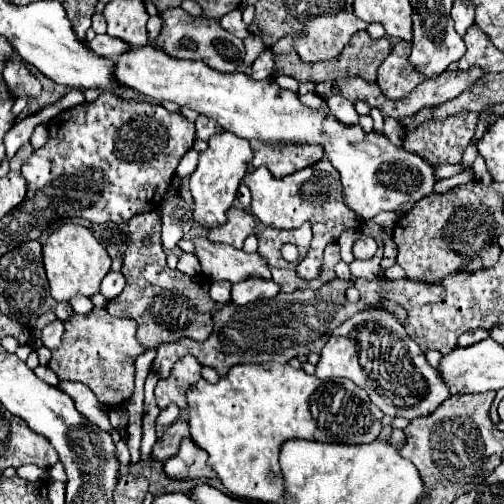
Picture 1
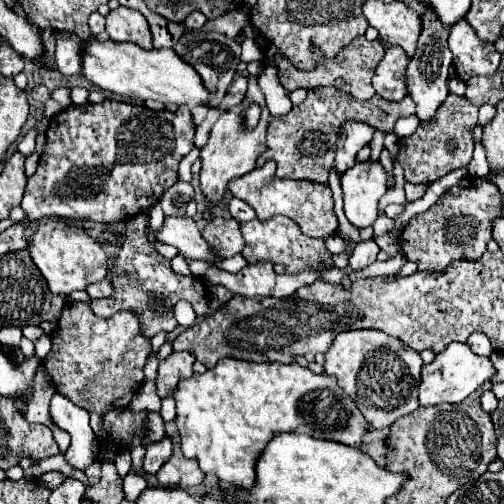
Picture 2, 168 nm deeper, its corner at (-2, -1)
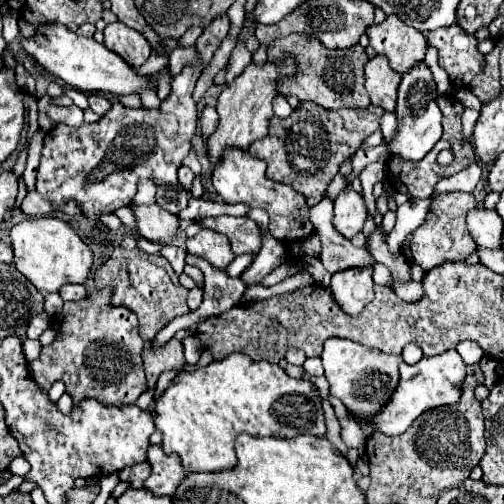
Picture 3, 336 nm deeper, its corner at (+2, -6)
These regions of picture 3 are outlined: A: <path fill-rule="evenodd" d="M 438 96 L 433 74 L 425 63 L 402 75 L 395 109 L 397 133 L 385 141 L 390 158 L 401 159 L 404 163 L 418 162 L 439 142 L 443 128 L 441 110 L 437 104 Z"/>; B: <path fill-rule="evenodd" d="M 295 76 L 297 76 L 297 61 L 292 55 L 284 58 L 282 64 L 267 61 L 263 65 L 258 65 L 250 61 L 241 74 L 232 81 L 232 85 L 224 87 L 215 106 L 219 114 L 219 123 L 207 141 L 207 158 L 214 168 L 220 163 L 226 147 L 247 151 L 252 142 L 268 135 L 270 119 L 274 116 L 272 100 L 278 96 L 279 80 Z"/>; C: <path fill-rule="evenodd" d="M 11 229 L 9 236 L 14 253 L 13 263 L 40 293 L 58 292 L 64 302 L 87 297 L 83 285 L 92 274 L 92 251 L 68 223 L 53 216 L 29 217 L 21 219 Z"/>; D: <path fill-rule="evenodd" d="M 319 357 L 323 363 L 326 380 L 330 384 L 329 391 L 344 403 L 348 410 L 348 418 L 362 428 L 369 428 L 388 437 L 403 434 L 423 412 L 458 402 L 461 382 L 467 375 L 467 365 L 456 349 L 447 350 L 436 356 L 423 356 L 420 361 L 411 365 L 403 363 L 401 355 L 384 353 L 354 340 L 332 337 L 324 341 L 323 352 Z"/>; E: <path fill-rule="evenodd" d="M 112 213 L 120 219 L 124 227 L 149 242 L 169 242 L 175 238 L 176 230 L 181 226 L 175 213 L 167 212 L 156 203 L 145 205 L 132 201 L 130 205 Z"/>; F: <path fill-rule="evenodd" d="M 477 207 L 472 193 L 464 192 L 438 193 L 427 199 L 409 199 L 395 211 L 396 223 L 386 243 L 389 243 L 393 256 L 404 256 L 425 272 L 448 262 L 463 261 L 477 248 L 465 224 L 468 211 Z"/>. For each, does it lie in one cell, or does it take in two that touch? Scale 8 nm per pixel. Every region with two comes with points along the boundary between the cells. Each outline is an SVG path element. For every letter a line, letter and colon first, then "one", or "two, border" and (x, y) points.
A: one
B: one
C: two, border (83, 284), (64, 283), (58, 291)
D: two, border (402, 363), (397, 367), (396, 385), (379, 410), (364, 418), (352, 410), (348, 411)
E: two, border (129, 205), (135, 219), (134, 232)
F: two, border (431, 198), (422, 223), (404, 239), (401, 247), (402, 255)

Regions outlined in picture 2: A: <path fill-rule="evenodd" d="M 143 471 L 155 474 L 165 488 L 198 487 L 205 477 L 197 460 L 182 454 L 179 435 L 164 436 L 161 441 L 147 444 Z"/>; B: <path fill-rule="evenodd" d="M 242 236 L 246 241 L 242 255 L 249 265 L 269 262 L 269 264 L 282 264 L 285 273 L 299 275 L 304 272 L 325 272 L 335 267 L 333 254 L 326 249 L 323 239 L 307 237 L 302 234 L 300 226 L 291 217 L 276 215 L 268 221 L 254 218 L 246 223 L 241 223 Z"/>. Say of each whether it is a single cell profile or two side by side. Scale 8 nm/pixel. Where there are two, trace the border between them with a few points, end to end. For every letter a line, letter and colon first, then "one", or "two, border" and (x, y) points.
A: two, border (171, 437), (172, 454), (155, 474)
B: one

